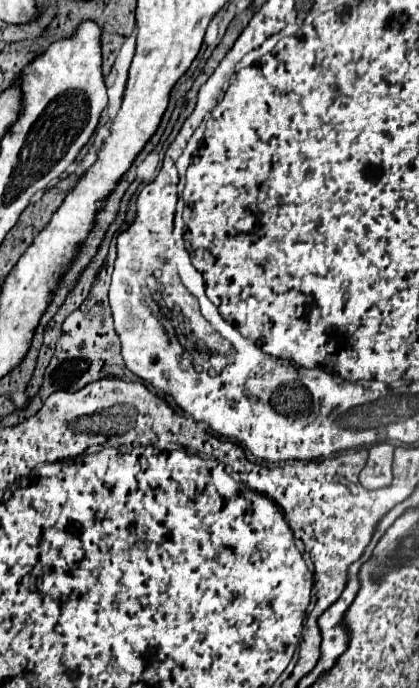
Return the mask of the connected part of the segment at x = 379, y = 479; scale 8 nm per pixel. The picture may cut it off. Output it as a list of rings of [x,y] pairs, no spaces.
[[[387,442],[374,444],[370,448],[370,458],[360,472],[360,484],[364,484],[368,490],[380,490],[388,488],[392,482],[392,470],[394,447]]]

